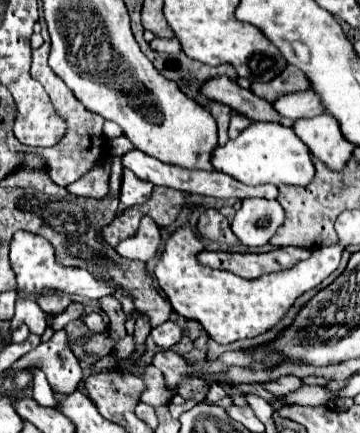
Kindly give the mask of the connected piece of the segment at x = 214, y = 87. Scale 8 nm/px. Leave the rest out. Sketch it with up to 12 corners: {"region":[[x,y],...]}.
{"region":[[226,77],[210,79],[202,95],[252,121],[280,121],[266,99]]}

